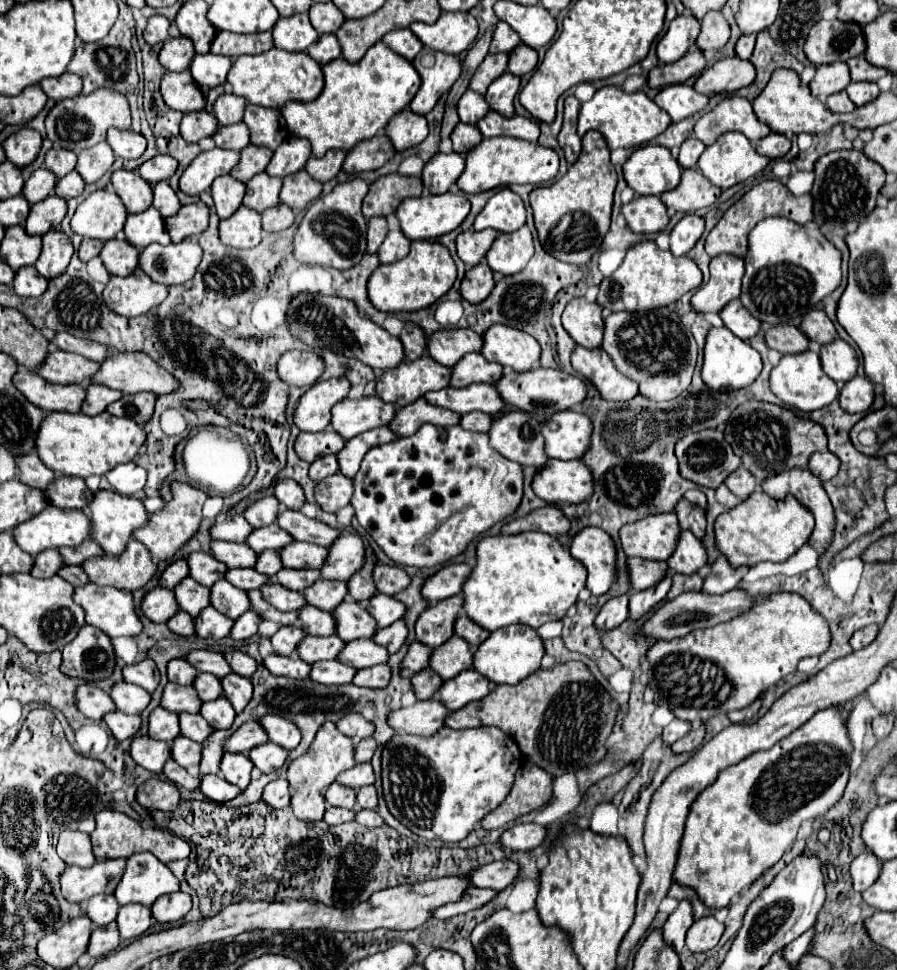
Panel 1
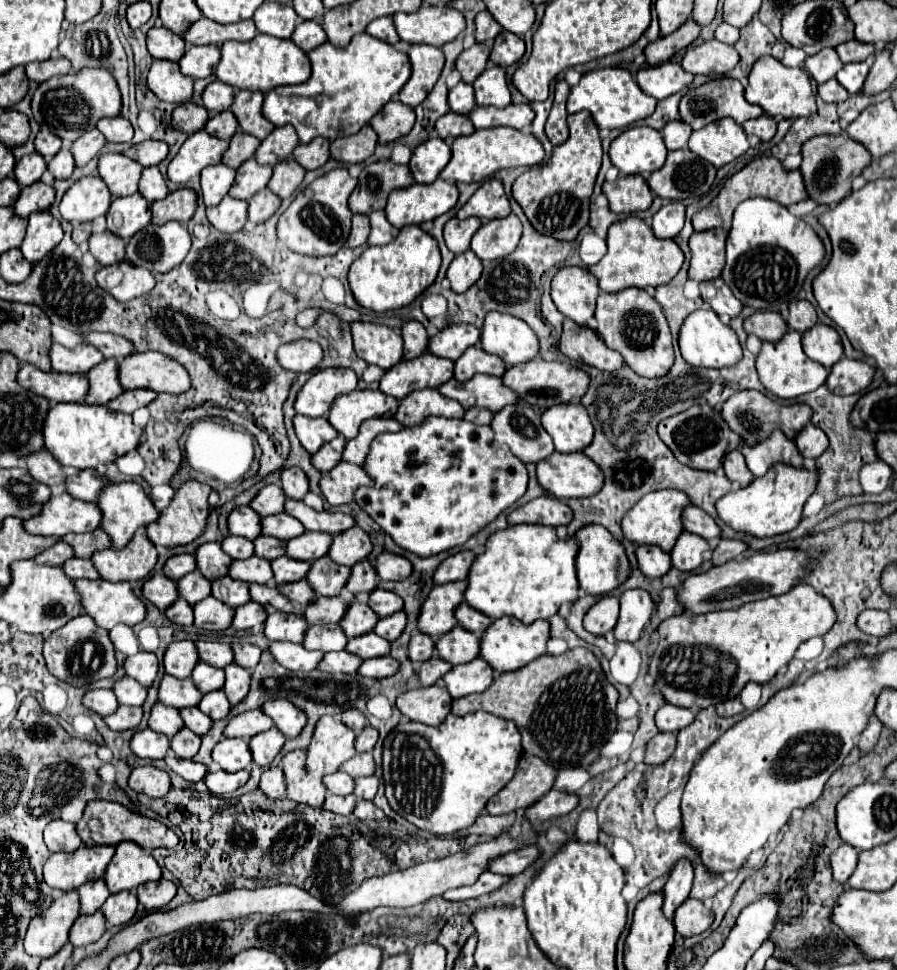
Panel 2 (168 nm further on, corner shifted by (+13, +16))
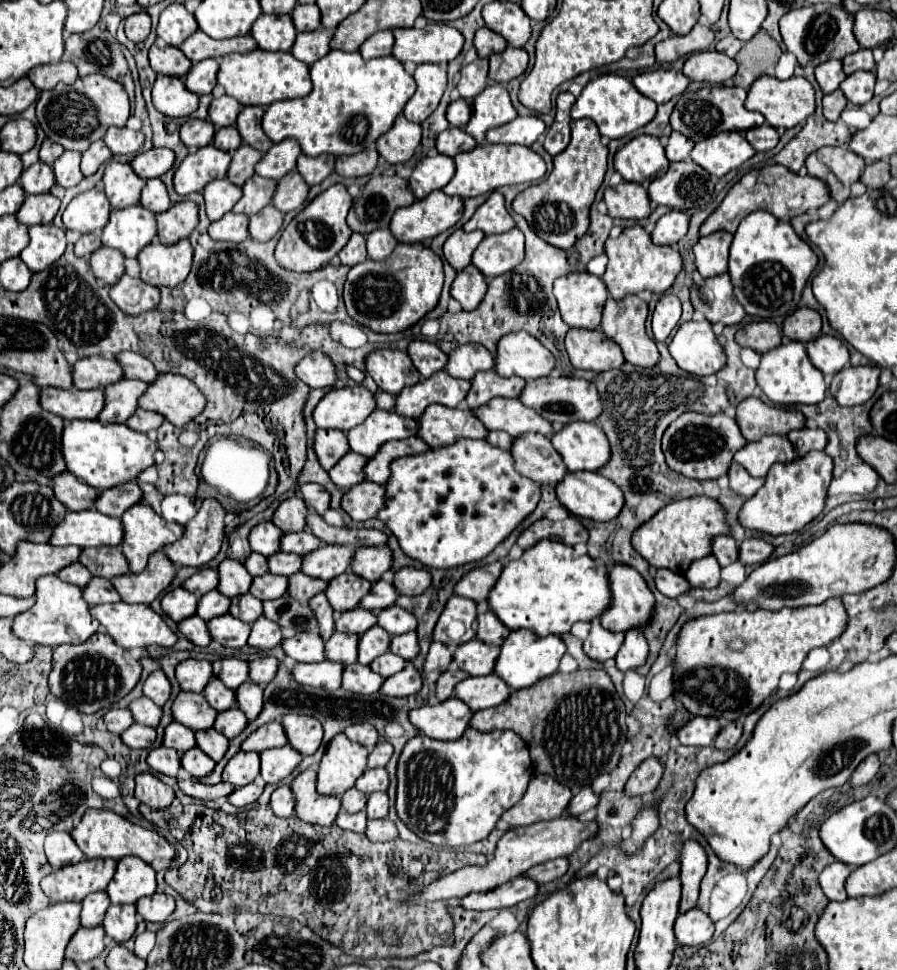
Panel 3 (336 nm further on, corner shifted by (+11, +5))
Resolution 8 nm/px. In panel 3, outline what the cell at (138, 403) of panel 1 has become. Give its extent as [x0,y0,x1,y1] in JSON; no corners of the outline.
[128,411,164,433]

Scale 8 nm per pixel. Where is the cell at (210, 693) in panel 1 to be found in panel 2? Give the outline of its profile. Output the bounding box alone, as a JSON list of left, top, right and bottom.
[192,662,224,694]

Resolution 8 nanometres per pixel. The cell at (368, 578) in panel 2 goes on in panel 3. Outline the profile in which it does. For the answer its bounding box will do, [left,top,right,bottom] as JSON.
[360,579,398,611]

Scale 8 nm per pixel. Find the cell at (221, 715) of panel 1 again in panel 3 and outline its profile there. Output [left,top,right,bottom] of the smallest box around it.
[214,707,248,739]

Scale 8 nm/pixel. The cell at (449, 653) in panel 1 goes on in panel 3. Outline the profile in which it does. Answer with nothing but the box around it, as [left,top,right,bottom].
[454,639,500,675]

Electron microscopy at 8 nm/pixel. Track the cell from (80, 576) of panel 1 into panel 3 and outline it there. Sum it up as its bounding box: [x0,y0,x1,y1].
[84,577,120,605]

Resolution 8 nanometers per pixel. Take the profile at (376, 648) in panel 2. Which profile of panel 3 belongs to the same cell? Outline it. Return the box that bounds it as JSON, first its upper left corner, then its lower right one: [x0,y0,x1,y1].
[370,651,406,677]

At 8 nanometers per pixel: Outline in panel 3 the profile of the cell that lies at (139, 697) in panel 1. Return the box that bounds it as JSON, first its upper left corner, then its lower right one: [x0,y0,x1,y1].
[130,697,162,727]

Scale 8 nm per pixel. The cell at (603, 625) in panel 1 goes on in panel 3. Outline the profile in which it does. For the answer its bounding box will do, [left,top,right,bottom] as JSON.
[584,621,624,663]

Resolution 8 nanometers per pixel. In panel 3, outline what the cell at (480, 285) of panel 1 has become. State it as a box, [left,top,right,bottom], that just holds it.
[450,265,488,311]

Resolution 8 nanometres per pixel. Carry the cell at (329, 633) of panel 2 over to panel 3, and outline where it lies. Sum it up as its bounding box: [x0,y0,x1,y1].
[326,633,358,665]

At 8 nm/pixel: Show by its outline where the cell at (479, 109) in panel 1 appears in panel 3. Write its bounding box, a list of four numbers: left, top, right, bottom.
[446,99,472,129]

